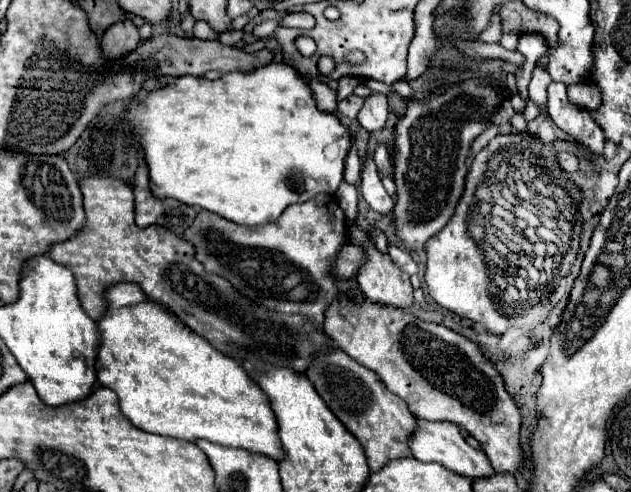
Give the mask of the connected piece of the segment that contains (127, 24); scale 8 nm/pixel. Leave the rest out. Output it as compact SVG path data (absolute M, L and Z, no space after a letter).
M123 20L117 22L115 26L111 26L103 38L101 38L101 50L105 60L119 60L123 56L127 56L129 52L133 52L137 46L141 44L141 36L137 26L131 20Z

